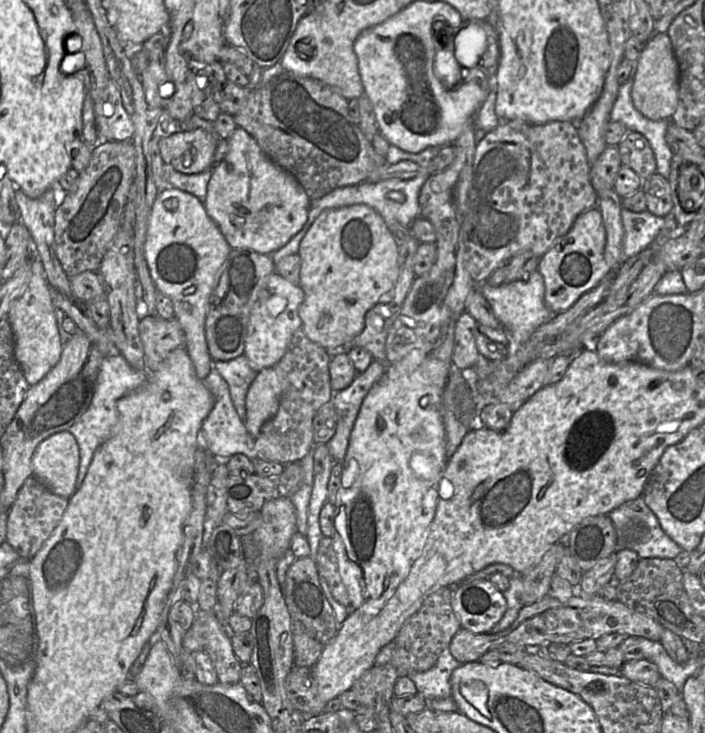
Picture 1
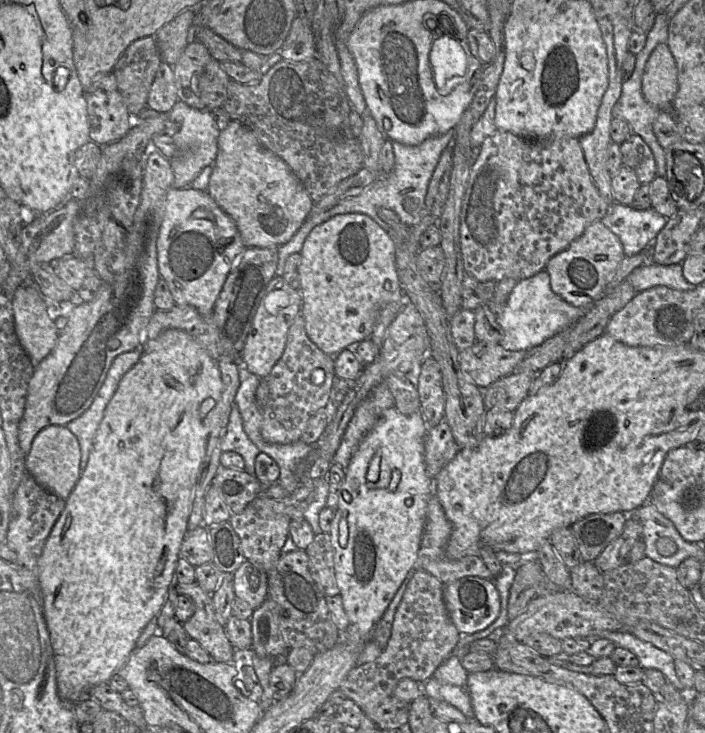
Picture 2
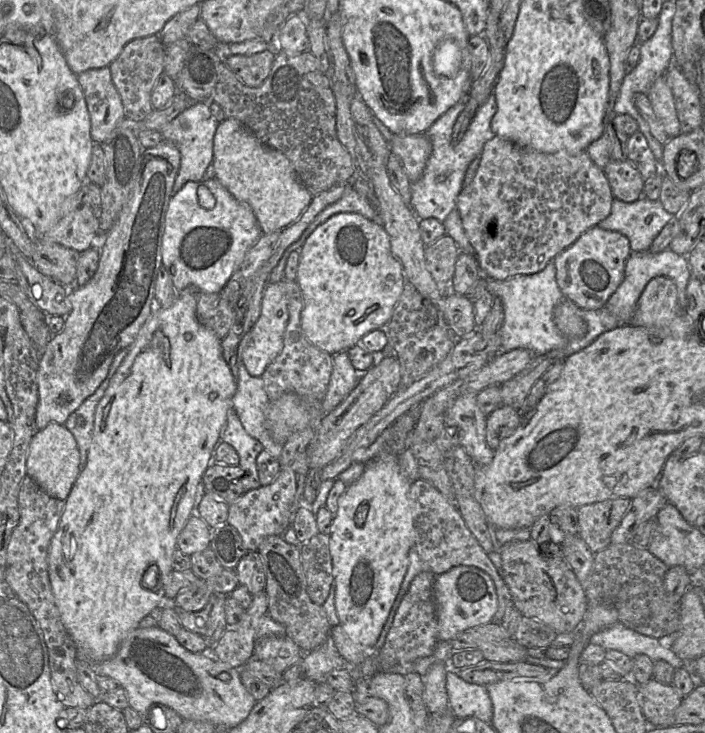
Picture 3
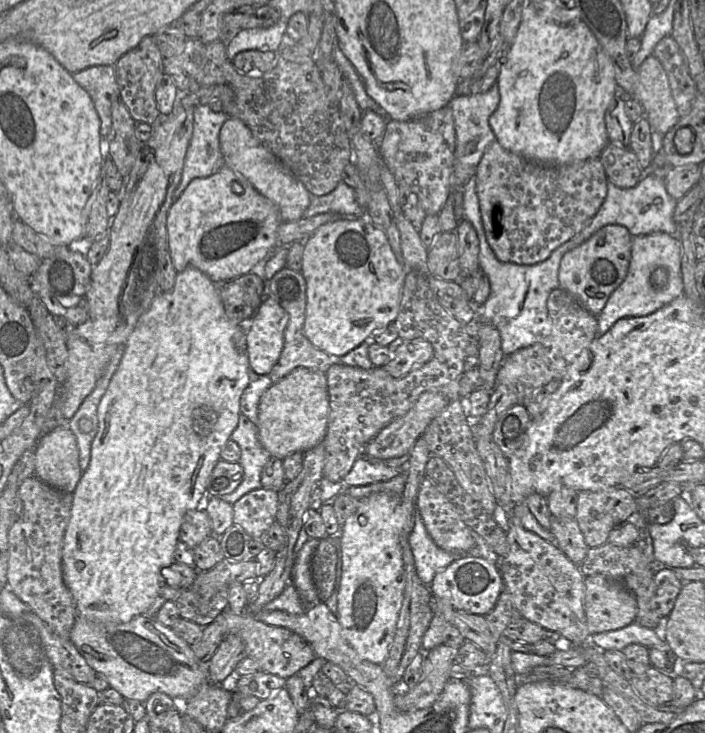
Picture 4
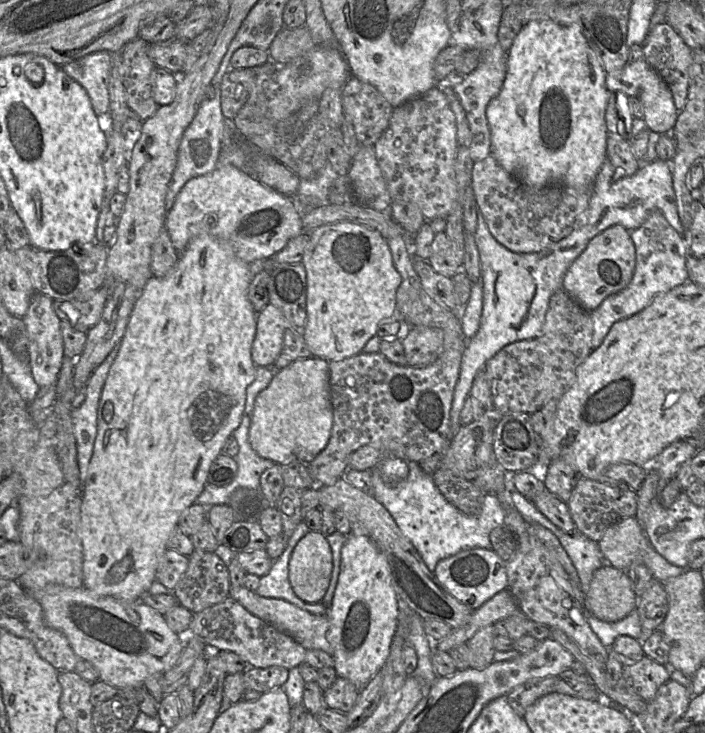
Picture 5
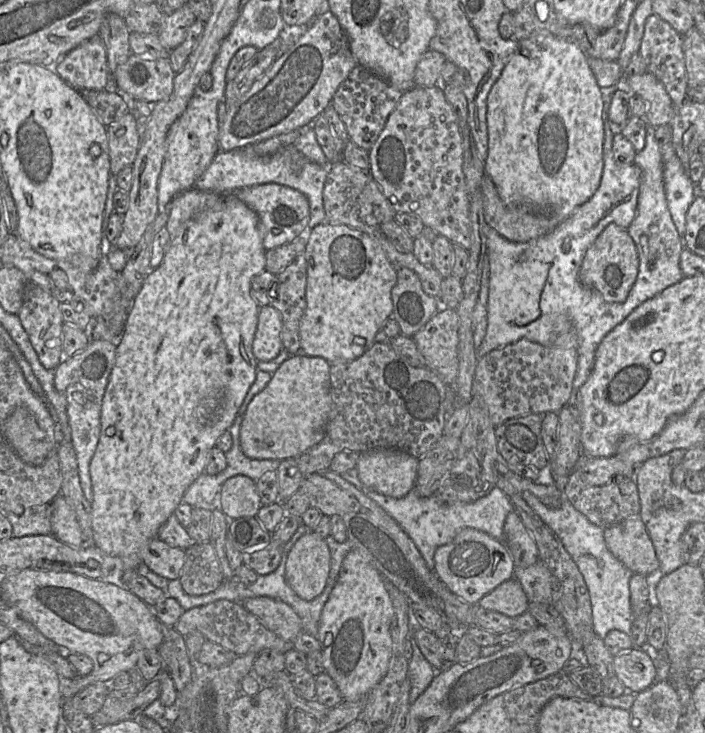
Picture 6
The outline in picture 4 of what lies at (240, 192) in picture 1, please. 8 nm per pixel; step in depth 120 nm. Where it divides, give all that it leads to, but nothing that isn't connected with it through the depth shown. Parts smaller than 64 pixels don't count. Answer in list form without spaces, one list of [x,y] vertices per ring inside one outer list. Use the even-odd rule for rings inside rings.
[[[228,118],[219,132],[219,143],[224,164],[244,176],[263,196],[278,208],[282,222],[292,222],[303,217],[312,195],[303,183],[252,134],[237,118]]]

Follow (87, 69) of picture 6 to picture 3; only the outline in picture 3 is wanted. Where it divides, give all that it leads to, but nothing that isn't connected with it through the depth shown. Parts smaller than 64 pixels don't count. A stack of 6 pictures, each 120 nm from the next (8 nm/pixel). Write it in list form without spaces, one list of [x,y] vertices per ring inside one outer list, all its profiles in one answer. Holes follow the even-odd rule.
[[[109,66],[89,69],[77,75],[82,88],[91,120],[91,138],[95,144],[104,143],[110,135],[123,122],[125,117],[121,97],[112,81]]]

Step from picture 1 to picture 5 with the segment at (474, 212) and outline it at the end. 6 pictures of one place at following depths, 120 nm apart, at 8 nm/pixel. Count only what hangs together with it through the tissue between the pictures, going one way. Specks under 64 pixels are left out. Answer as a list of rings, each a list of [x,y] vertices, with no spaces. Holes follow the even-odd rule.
[[[491,154],[474,162],[471,180],[477,207],[491,235],[515,253],[536,253],[569,236],[582,220],[594,191],[594,185],[529,188],[505,171]]]

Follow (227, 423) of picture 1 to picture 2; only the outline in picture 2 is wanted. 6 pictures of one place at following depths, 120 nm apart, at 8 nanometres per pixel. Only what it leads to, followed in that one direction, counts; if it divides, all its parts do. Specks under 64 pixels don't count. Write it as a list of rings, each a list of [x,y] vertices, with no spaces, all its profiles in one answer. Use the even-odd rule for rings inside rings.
[[[235,402],[230,412],[226,434],[222,439],[221,450],[223,452],[234,451],[240,454],[245,462],[244,470],[251,476],[257,478],[255,473],[255,460],[261,451],[244,431],[241,413]]]

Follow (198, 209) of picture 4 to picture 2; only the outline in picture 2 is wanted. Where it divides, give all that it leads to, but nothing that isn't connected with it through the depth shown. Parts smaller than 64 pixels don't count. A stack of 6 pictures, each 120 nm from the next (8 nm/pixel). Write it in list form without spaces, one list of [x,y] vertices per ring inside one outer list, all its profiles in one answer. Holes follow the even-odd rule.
[[[171,187],[169,189],[157,238],[157,261],[160,277],[167,282],[175,305],[190,305],[195,307],[201,315],[212,315],[227,275],[245,249],[235,222],[217,205],[208,191],[196,190],[191,187],[181,189]],[[198,208],[211,212],[213,219],[194,218],[193,212]]]

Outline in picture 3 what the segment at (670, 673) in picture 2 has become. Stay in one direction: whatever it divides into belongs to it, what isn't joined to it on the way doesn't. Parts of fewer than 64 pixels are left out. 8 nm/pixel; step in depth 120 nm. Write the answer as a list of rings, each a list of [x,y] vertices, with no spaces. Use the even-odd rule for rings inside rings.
[[[619,622],[594,634],[590,642],[607,651],[620,651],[630,658],[645,654],[653,662],[664,660],[674,669],[684,666],[684,661],[671,650],[667,641],[639,634]]]

